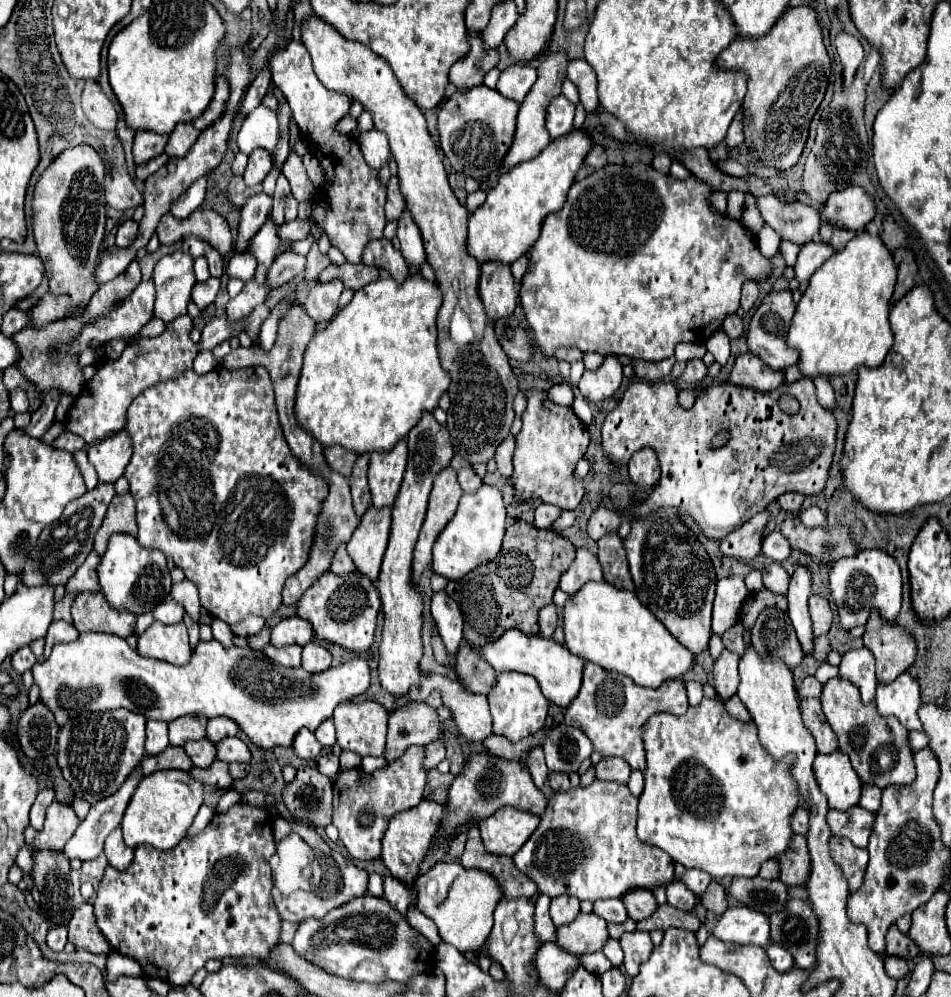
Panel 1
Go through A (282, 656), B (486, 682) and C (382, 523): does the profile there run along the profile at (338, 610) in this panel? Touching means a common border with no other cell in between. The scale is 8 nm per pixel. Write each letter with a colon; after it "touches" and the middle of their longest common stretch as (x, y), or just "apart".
A: apart
B: apart
C: touches (365, 575)

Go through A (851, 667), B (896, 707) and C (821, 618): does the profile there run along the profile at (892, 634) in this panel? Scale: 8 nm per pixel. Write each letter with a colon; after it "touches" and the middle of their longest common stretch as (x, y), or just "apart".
A: touches (874, 660)
B: touches (893, 679)
C: apart

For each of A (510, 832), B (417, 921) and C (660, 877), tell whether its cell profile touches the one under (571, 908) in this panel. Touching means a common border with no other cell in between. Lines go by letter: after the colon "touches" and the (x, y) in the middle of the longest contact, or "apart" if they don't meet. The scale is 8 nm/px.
A: apart
B: apart
C: touches (567, 894)

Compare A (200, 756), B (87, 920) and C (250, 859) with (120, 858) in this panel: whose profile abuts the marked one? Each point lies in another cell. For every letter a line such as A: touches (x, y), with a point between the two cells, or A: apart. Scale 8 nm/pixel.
A: apart
B: apart
C: touches (126, 867)

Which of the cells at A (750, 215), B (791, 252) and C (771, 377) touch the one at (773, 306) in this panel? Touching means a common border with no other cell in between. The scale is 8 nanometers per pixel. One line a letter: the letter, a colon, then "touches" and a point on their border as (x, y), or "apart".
A: apart
B: apart
C: touches (765, 362)

